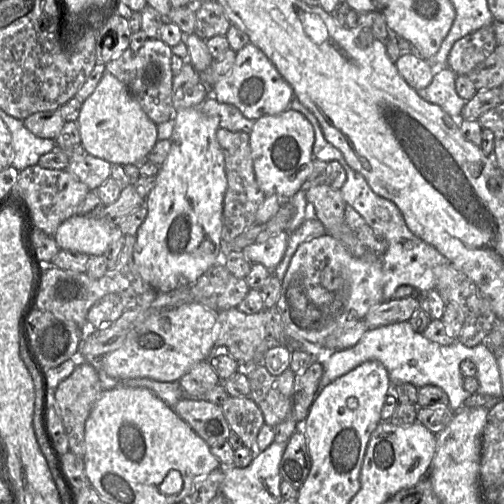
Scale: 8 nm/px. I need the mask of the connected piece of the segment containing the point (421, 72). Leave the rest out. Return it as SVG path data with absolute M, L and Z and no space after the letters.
M412 53L401 54L395 65L403 79L416 91L426 88L434 77L435 69L431 63Z

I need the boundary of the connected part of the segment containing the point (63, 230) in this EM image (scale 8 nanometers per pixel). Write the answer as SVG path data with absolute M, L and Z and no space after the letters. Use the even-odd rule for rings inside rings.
M73 215L53 235L58 247L89 256L104 255L107 247L124 236L119 226L93 216Z

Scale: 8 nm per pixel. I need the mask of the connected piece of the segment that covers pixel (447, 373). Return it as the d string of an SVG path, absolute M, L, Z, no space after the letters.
M408 321L369 328L354 346L347 349L317 351L316 360L323 363L323 375L318 385L318 392L360 364L375 360L386 368L393 386L411 383L417 388L425 385L440 387L448 395L449 407L453 412L456 412L463 407L465 400L472 395L464 389L463 376L460 371L460 364L466 359L473 361L477 366L476 378L479 382L479 388L476 393L488 397L502 398L502 384L496 357L486 344L468 347L456 340L450 345L440 345L428 340L422 333L414 331Z

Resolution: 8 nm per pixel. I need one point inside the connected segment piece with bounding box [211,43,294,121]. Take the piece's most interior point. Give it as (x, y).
(253, 85)

